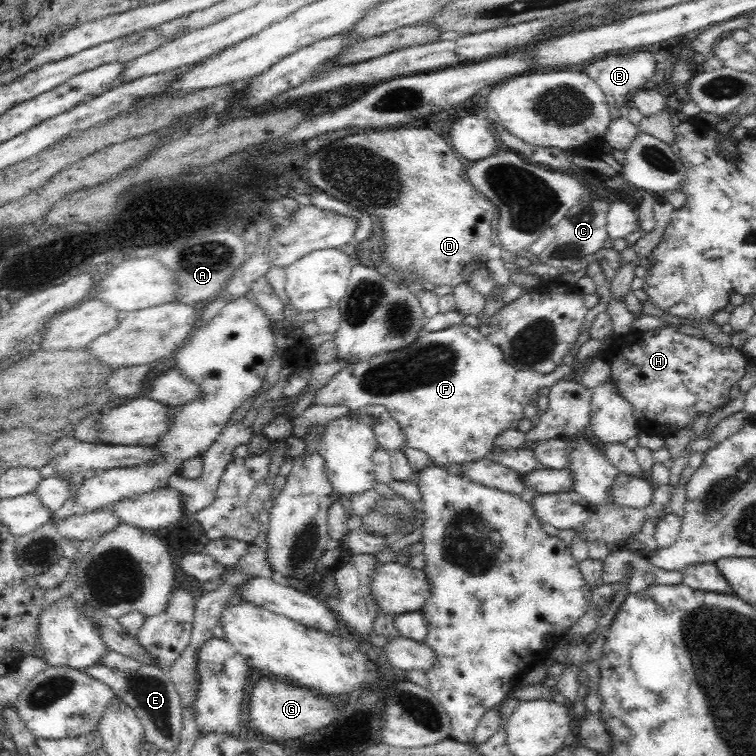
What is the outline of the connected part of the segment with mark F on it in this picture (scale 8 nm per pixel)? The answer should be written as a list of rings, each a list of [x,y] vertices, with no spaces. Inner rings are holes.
[[[462,324],[450,326],[450,328],[445,328],[444,330],[438,330],[438,332],[420,333],[418,339],[405,348],[379,353],[377,356],[370,357],[369,360],[359,361],[354,365],[350,365],[348,368],[344,368],[344,370],[338,372],[322,389],[315,392],[313,404],[335,407],[343,405],[348,407],[351,413],[366,406],[380,405],[386,408],[391,418],[394,418],[400,426],[402,435],[404,435],[405,447],[408,446],[408,448],[411,447],[414,448],[414,450],[422,450],[422,452],[425,452],[428,455],[430,464],[440,466],[456,465],[472,460],[480,460],[488,455],[490,448],[492,448],[494,441],[501,432],[517,428],[518,422],[523,419],[523,410],[526,405],[530,403],[530,399],[534,396],[534,393],[543,387],[550,388],[556,384],[558,380],[565,379],[570,369],[570,366],[566,366],[562,363],[560,367],[556,368],[556,370],[548,374],[548,376],[543,376],[538,372],[520,372],[504,361],[502,352],[490,344],[484,336],[481,336],[478,329]]]

